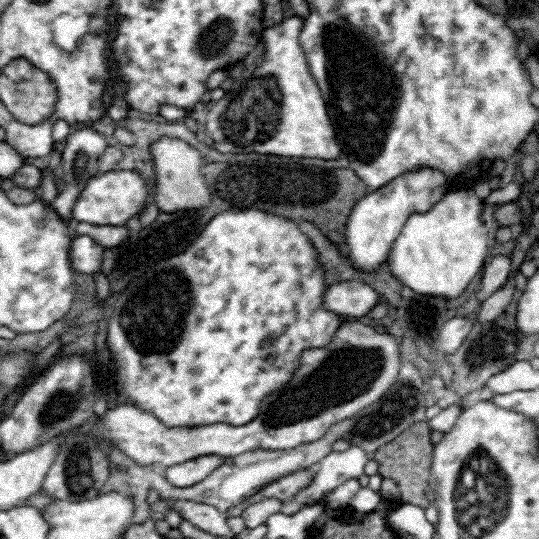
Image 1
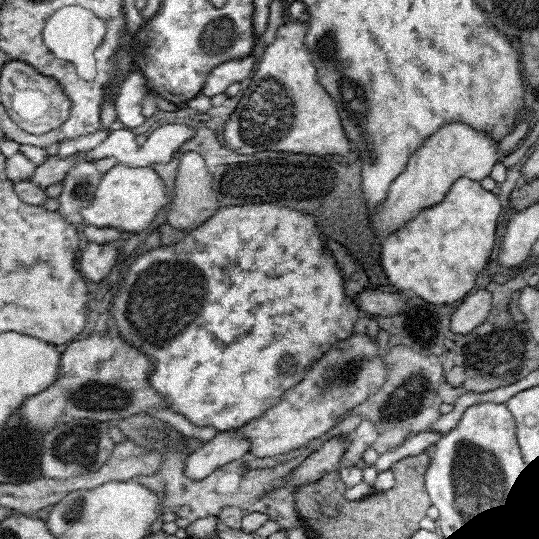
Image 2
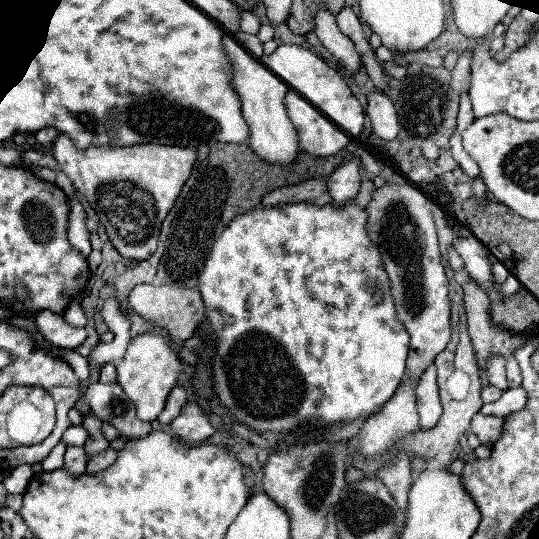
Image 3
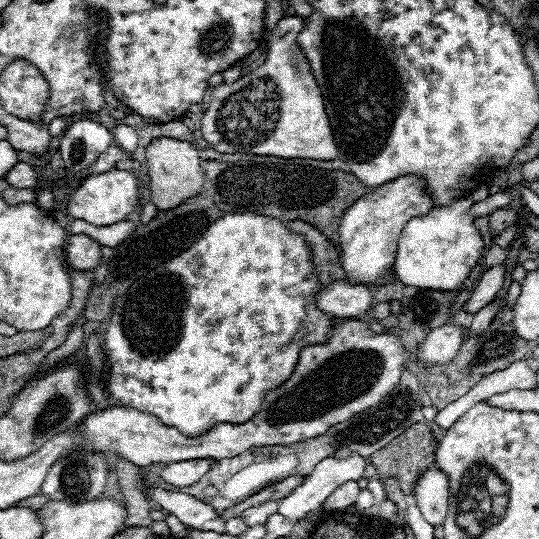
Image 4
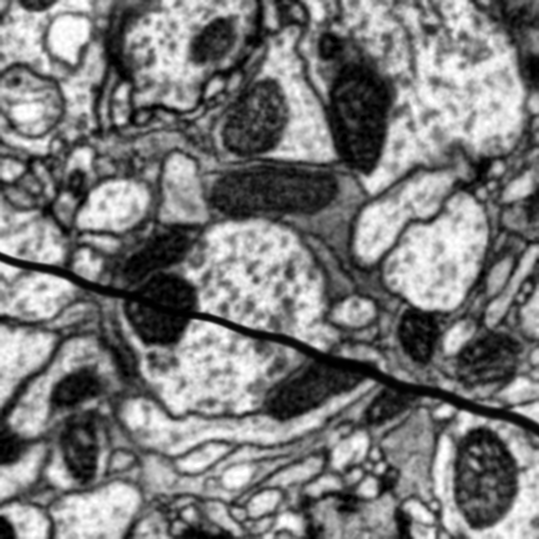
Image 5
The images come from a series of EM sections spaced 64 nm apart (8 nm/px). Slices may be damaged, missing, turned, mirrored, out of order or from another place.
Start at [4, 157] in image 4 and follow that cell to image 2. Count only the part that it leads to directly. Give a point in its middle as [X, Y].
[18, 168]

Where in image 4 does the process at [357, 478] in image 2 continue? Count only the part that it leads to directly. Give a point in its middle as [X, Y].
[343, 498]

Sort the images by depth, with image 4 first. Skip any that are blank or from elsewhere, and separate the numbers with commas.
4, 1, 5, 3, 2

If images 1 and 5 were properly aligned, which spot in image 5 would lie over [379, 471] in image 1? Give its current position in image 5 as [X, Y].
[382, 461]

